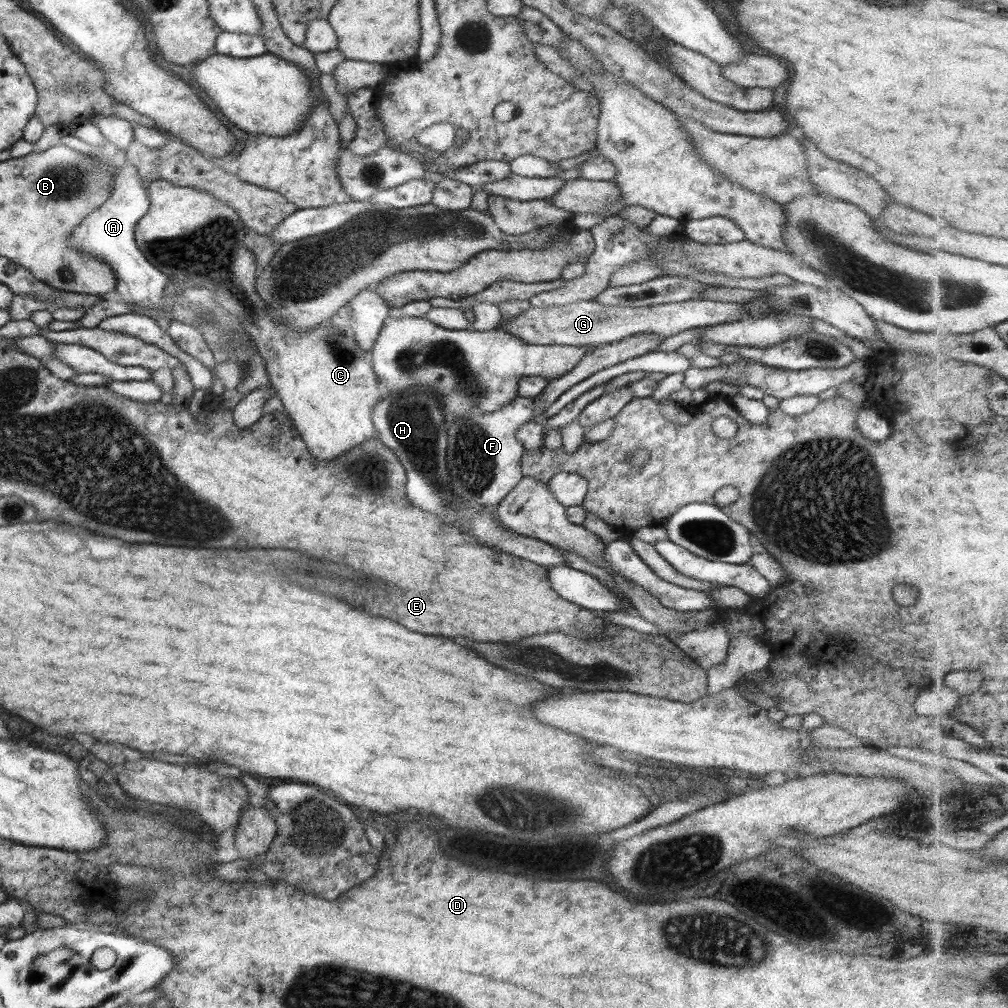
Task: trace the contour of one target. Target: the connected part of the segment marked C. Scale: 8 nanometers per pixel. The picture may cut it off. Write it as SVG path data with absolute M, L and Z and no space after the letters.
M166 180L151 181L146 189L150 205L134 230L138 249L147 262L167 278L175 279L183 274L192 287L209 290L219 308L241 325L243 333L251 339L256 353L263 359L269 384L276 398L283 403L283 409L294 423L307 450L315 458L328 461L360 442L377 438L370 414L382 394L372 369L370 353L361 350L353 338L333 331L329 322L320 322L309 332L297 334L268 313L267 304L263 304L255 292L255 257L243 243L245 225L226 202L221 202L209 192L175 186Z

